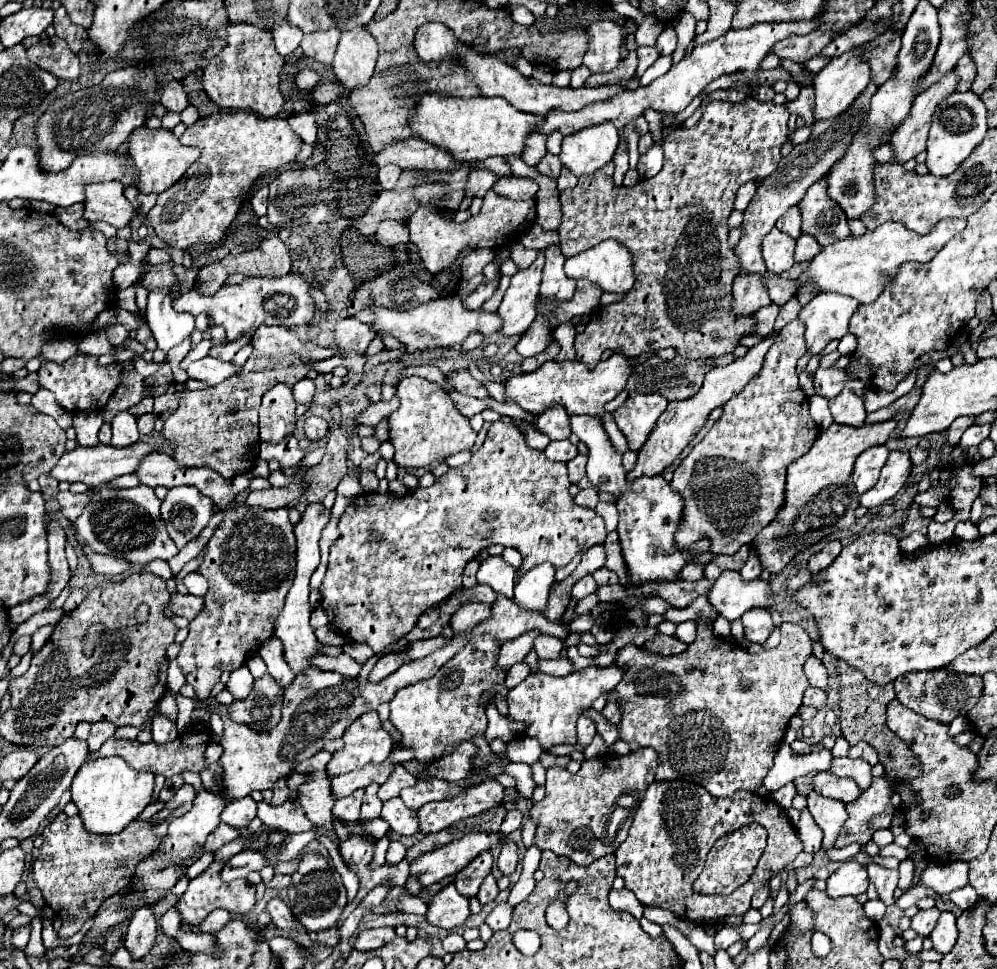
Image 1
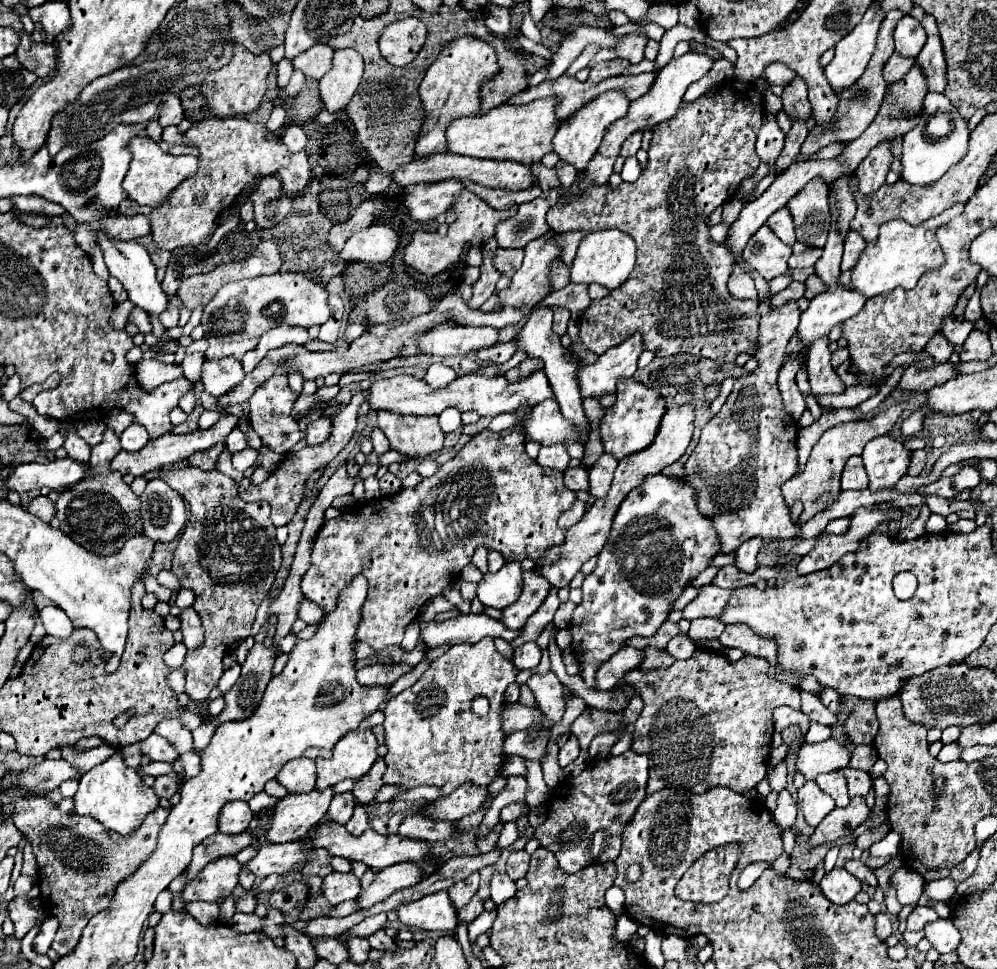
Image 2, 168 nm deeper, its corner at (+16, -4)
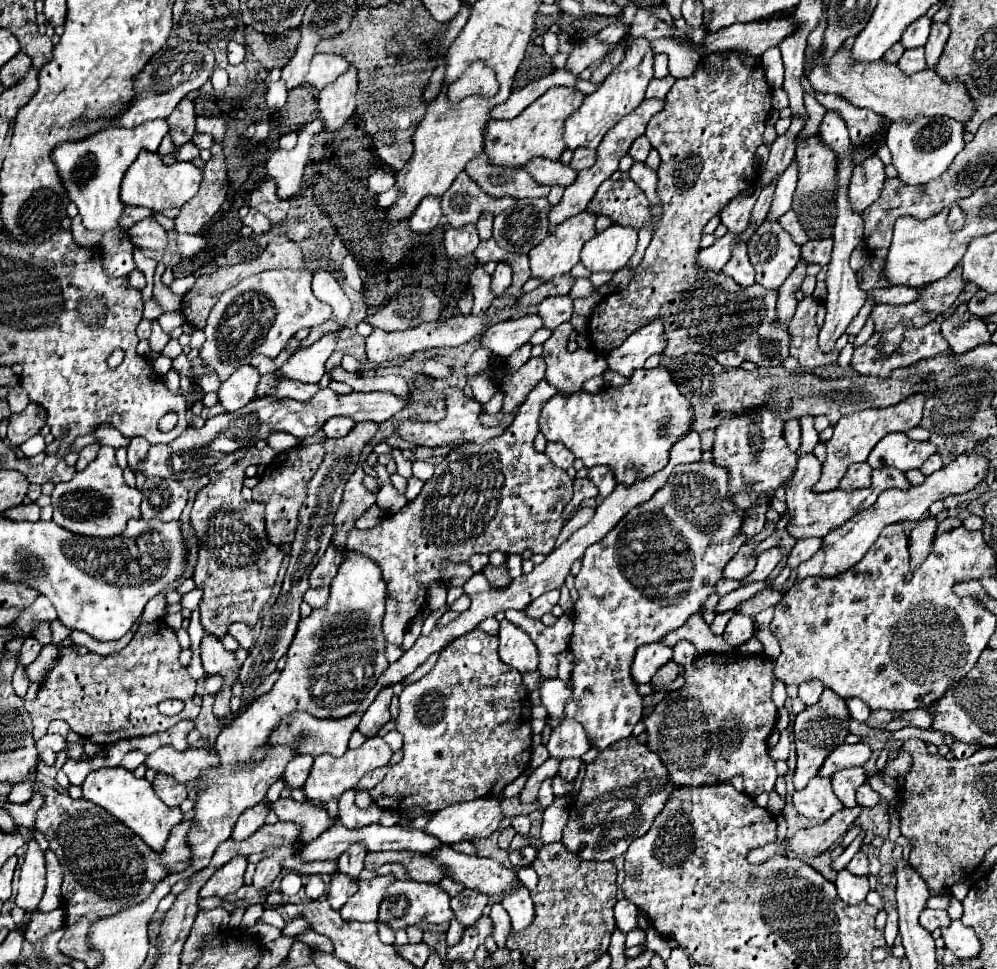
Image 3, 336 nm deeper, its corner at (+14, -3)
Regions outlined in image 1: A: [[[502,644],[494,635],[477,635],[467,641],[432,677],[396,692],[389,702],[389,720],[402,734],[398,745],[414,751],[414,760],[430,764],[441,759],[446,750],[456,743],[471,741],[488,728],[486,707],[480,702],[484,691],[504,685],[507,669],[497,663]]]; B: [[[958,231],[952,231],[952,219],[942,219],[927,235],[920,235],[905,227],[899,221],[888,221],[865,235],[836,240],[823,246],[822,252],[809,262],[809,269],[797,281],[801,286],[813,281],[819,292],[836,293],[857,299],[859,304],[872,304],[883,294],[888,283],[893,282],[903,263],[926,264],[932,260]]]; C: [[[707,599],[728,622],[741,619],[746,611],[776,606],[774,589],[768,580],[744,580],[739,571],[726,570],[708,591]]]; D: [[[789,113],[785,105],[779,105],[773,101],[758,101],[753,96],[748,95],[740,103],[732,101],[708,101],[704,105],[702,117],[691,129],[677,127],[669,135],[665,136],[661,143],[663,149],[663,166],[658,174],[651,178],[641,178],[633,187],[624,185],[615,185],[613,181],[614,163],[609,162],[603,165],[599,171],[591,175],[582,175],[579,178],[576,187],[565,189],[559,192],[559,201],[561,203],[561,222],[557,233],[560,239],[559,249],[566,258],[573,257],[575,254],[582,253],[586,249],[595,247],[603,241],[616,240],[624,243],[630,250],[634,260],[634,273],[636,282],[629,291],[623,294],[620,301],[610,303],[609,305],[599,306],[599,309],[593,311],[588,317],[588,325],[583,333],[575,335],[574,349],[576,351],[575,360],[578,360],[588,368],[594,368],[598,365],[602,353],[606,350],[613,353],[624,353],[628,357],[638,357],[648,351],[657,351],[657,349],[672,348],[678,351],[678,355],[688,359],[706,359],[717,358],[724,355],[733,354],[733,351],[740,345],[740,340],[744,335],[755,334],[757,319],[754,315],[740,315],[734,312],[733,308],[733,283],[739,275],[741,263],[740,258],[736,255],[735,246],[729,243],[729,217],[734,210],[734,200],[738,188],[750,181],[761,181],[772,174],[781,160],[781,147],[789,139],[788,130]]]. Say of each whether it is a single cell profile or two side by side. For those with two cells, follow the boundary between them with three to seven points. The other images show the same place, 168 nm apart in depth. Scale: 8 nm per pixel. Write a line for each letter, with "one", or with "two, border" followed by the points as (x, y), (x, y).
A: one
B: one
C: one
D: one

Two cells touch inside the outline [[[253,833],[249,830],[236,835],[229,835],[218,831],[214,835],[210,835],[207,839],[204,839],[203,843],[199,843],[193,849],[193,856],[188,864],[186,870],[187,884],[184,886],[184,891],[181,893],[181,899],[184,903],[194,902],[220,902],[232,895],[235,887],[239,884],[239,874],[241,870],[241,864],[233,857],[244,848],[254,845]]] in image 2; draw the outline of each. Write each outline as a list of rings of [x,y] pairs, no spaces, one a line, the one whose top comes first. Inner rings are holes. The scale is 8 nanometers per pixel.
[[[249,830],[236,835],[229,835],[218,831],[214,835],[210,835],[207,839],[204,839],[203,843],[199,843],[193,849],[193,856],[188,864],[186,870],[187,882],[196,878],[196,874],[199,874],[203,867],[207,866],[208,862],[213,859],[224,858],[225,856],[233,856],[244,848],[254,845],[253,833]]]
[[[233,856],[213,859],[213,861],[207,863],[207,866],[203,867],[203,870],[199,871],[199,874],[196,874],[196,878],[187,882],[184,891],[181,893],[181,899],[184,903],[220,902],[230,897],[239,884],[238,873],[240,873],[240,870],[241,864]]]

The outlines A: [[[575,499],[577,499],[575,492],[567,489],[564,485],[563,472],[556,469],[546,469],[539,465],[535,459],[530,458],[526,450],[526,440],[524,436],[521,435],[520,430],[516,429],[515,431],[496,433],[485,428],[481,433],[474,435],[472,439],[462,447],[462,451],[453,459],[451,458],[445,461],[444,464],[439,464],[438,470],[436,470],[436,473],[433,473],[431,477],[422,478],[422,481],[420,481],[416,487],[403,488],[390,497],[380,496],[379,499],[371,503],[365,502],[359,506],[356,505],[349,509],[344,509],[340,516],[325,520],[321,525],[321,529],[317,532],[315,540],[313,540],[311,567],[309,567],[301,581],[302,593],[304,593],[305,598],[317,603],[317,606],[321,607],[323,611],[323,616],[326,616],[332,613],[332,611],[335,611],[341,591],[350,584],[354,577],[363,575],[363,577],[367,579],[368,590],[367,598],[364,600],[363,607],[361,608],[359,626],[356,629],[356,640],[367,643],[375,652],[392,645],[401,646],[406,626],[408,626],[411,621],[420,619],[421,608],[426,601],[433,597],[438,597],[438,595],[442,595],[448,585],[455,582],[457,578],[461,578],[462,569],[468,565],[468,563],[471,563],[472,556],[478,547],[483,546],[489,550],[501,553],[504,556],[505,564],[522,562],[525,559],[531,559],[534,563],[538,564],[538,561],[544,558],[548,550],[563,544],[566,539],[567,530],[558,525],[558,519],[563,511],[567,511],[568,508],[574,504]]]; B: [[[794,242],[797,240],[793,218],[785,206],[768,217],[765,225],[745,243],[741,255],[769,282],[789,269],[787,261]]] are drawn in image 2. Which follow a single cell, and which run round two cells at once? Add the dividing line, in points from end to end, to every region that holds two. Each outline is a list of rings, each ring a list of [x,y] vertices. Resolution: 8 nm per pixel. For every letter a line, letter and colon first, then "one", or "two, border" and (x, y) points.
A: one
B: two, border (765, 223), (782, 241), (790, 246)

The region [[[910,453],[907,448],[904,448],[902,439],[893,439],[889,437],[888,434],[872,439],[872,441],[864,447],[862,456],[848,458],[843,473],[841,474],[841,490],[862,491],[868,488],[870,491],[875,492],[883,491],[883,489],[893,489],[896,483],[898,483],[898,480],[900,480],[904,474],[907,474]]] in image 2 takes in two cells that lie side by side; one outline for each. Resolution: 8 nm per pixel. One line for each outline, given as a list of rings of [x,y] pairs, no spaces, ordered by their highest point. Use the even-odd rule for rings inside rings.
[[[888,434],[872,439],[863,449],[863,467],[869,479],[868,489],[872,492],[883,491],[883,489],[893,489],[902,478],[907,474],[910,451],[904,448],[902,439],[893,439]]]
[[[862,456],[849,457],[841,474],[841,490],[862,491],[868,488],[869,479],[863,467]]]

